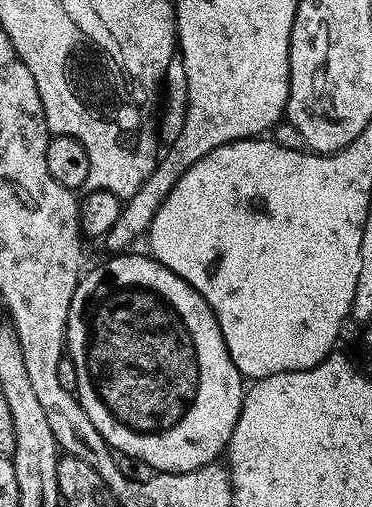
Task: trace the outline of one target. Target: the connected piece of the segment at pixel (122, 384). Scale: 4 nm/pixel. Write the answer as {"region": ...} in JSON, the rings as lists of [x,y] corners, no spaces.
{"region":[[[115,253],[107,257],[111,259],[105,260],[100,267],[93,268],[91,272],[88,270],[80,278],[73,293],[67,318],[65,351],[73,365],[77,365],[77,398],[85,409],[89,421],[97,425],[97,433],[101,433],[103,443],[111,446],[115,453],[145,461],[157,473],[195,471],[207,463],[216,462],[231,442],[235,422],[238,421],[239,411],[243,407],[245,379],[240,375],[237,365],[233,365],[233,357],[229,357],[229,349],[217,325],[217,317],[211,312],[211,306],[201,297],[201,293],[197,293],[197,289],[190,287],[184,279],[177,277],[177,273],[158,263],[150,254],[131,254],[135,253]]]}

